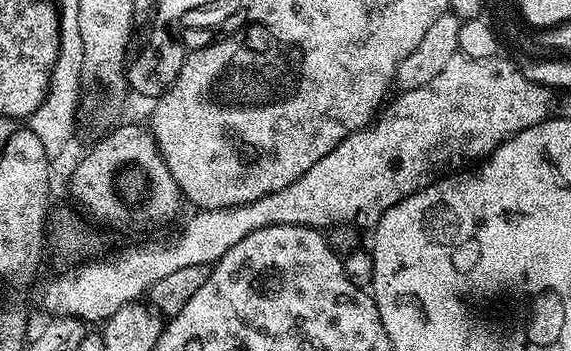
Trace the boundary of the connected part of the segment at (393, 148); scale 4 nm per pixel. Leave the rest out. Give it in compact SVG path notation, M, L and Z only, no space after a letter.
M459 52L446 60L442 72L438 72L434 80L422 84L422 88L405 90L398 96L396 99L393 97L377 113L371 124L342 140L342 144L322 156L322 160L318 160L318 164L314 164L310 172L294 180L294 184L286 184L286 188L272 192L270 196L262 196L262 200L254 200L250 204L217 210L197 209L196 215L181 228L180 235L173 242L134 246L122 251L117 258L104 258L101 262L84 260L76 264L73 270L64 270L61 274L54 275L40 294L45 312L48 316L80 318L85 324L103 324L110 316L114 316L114 312L118 312L118 308L143 299L150 287L158 284L158 280L178 272L178 268L191 268L194 264L211 267L222 256L226 256L226 252L230 252L234 244L238 244L238 240L246 240L246 236L250 236L250 232L258 232L258 228L282 224L317 228L335 227L337 224L375 227L380 217L394 208L394 204L406 200L406 196L434 184L440 178L457 173L465 164L479 163L507 138L513 138L515 134L534 124L545 122L554 110L553 91L528 80L521 67L517 64L515 66L510 59L503 56L471 58Z

